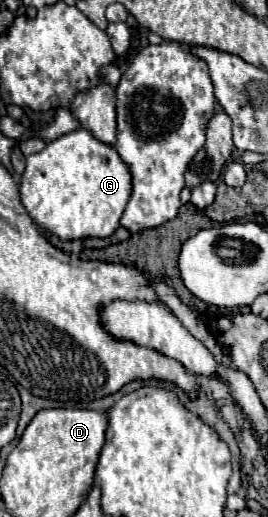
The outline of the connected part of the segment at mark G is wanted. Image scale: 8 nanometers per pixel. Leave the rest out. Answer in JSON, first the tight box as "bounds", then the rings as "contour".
{"bounds":[19,128,131,240],"contour":[[[79,128],[49,142],[41,152],[27,156],[27,166],[21,176],[19,192],[29,216],[61,240],[77,240],[89,236],[107,238],[119,228],[119,218],[129,202],[131,172],[111,144],[101,142],[89,130]]]}

